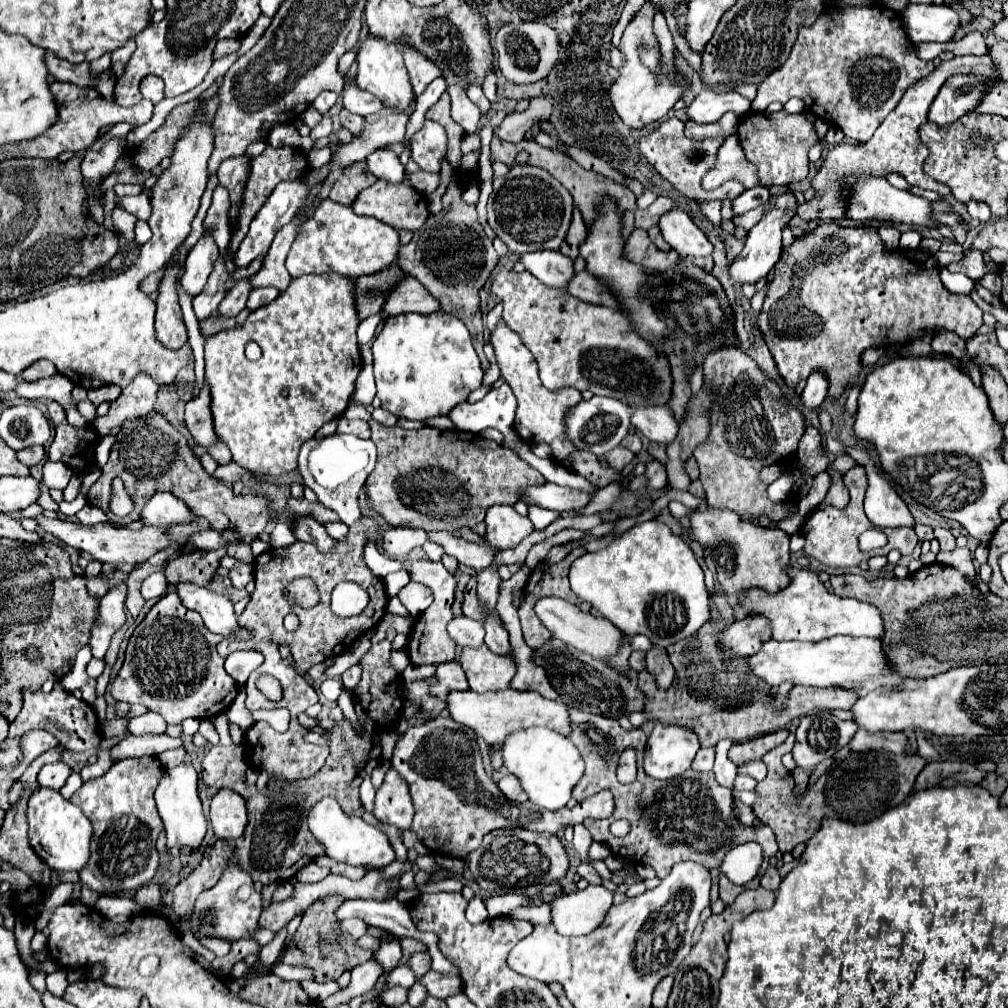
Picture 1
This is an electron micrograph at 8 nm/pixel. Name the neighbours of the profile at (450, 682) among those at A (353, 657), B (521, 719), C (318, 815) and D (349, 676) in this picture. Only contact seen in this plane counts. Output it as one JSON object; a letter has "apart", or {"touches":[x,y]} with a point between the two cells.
{"A":"apart","B":{"touches":[455,690]},"C":"apart","D":"apart"}

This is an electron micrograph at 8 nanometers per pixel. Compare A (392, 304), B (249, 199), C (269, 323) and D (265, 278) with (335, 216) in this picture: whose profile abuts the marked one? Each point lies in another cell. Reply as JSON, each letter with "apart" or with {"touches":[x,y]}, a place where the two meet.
{"A":"apart","B":"apart","C":{"touches":[324,272]},"D":{"touches":[290,247]}}

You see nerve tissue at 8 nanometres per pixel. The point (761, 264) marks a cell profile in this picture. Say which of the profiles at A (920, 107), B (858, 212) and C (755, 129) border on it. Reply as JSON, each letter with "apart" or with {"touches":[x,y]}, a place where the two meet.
{"A":{"touches":[785,207]},"B":"apart","C":"apart"}

